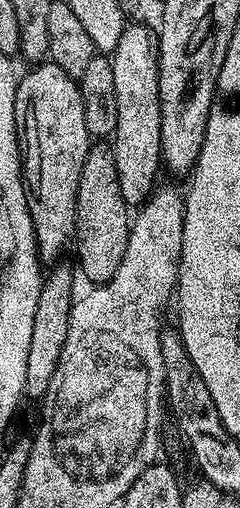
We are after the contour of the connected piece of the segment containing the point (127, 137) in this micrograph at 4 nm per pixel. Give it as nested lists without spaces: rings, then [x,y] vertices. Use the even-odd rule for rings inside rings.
[[[129,22],[122,37],[118,37],[118,45],[110,53],[110,58],[114,69],[114,93],[118,93],[118,125],[114,136],[118,185],[122,185],[122,197],[129,208],[136,209],[151,197],[157,186],[156,174],[162,171],[160,61],[153,28],[151,31],[140,23]]]

